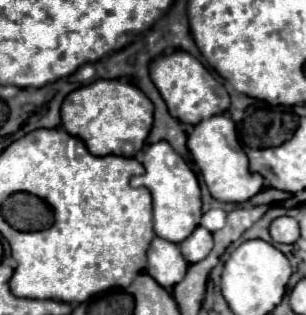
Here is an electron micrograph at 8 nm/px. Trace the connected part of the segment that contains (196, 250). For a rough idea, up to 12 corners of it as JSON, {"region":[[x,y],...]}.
{"region":[[204,227],[180,243],[188,263],[198,263],[212,251],[212,233]]}

